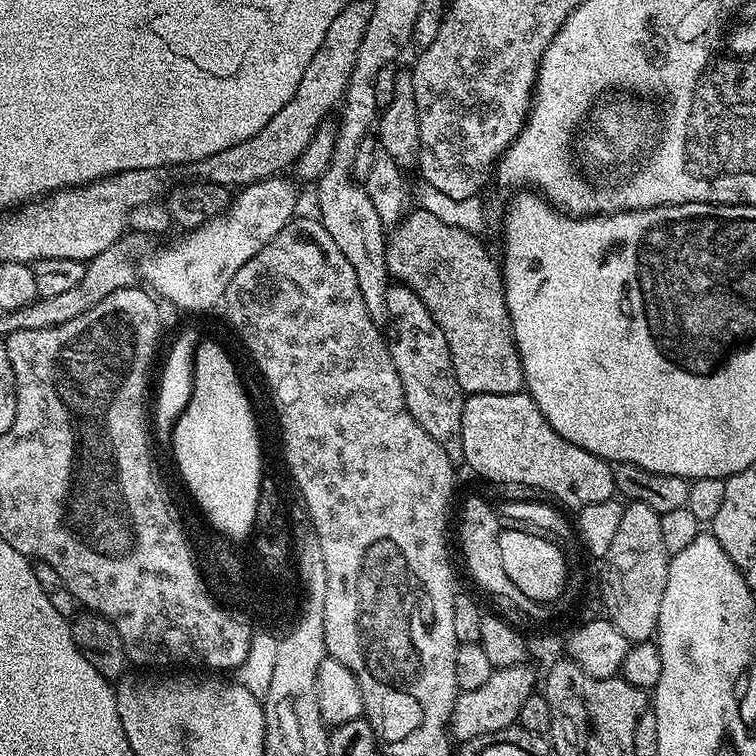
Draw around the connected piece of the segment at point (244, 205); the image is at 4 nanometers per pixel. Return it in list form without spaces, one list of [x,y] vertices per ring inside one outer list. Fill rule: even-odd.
[[[283,175],[269,176],[266,180],[259,180],[248,184],[235,193],[234,199],[220,216],[208,220],[202,226],[185,231],[184,237],[177,244],[164,244],[156,248],[144,261],[139,261],[138,276],[161,301],[169,300],[176,308],[185,308],[188,312],[204,312],[223,301],[226,286],[230,286],[230,278],[262,250],[297,215],[296,188]]]

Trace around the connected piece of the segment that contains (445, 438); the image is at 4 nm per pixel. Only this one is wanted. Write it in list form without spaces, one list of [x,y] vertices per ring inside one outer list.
[[[393,283],[389,287],[386,310],[386,339],[390,358],[394,362],[394,370],[398,370],[406,406],[414,422],[418,422],[418,426],[422,426],[422,430],[426,430],[426,434],[430,434],[430,438],[442,446],[449,459],[453,462],[463,461],[462,410],[466,393],[458,386],[458,378],[454,378],[450,346],[446,346],[442,326],[438,326],[430,310],[426,310],[426,302],[422,302],[422,298],[418,298],[418,294],[414,294],[414,290],[405,284]]]

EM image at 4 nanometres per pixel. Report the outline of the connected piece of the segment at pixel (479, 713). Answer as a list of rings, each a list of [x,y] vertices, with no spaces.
[[[527,663],[515,664],[509,668],[498,668],[492,671],[490,679],[478,690],[460,692],[456,697],[456,705],[452,711],[450,732],[457,741],[469,740],[475,736],[491,738],[498,730],[506,730],[517,723],[522,710],[522,702],[534,694],[538,684],[538,676],[528,669]]]

